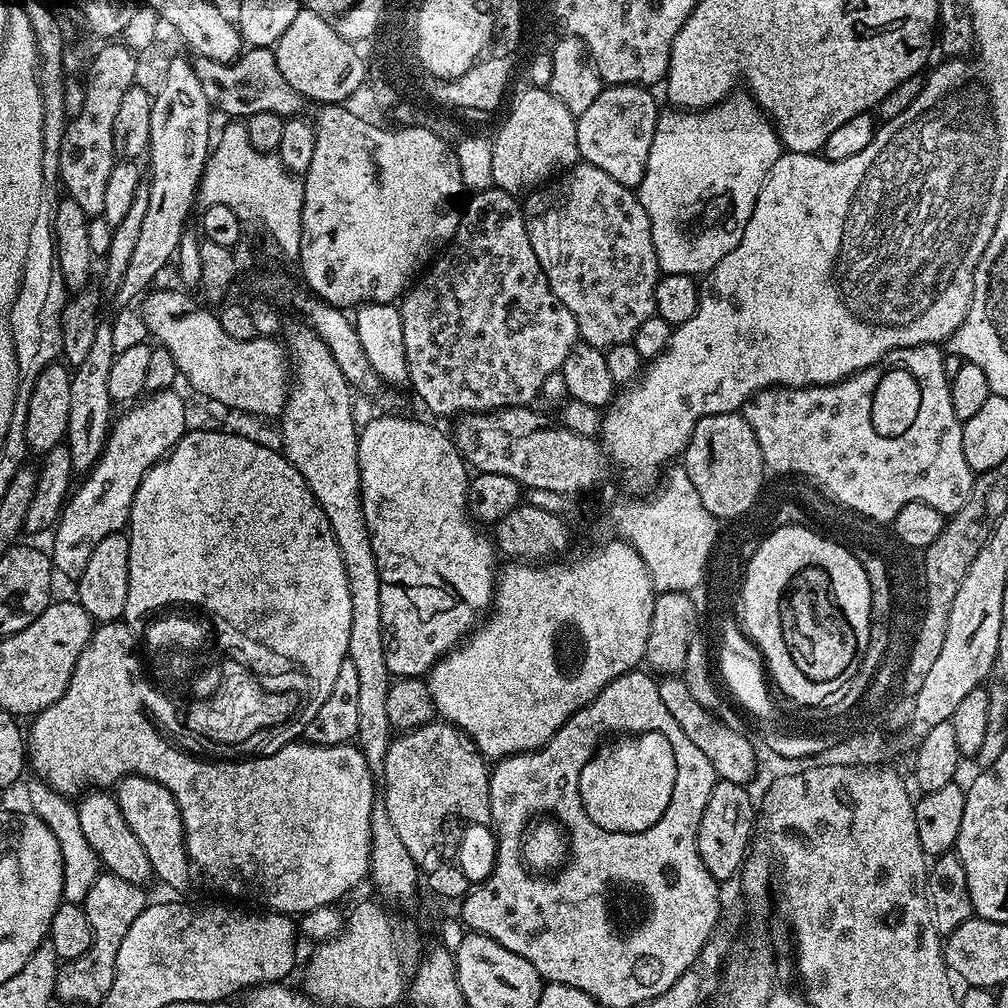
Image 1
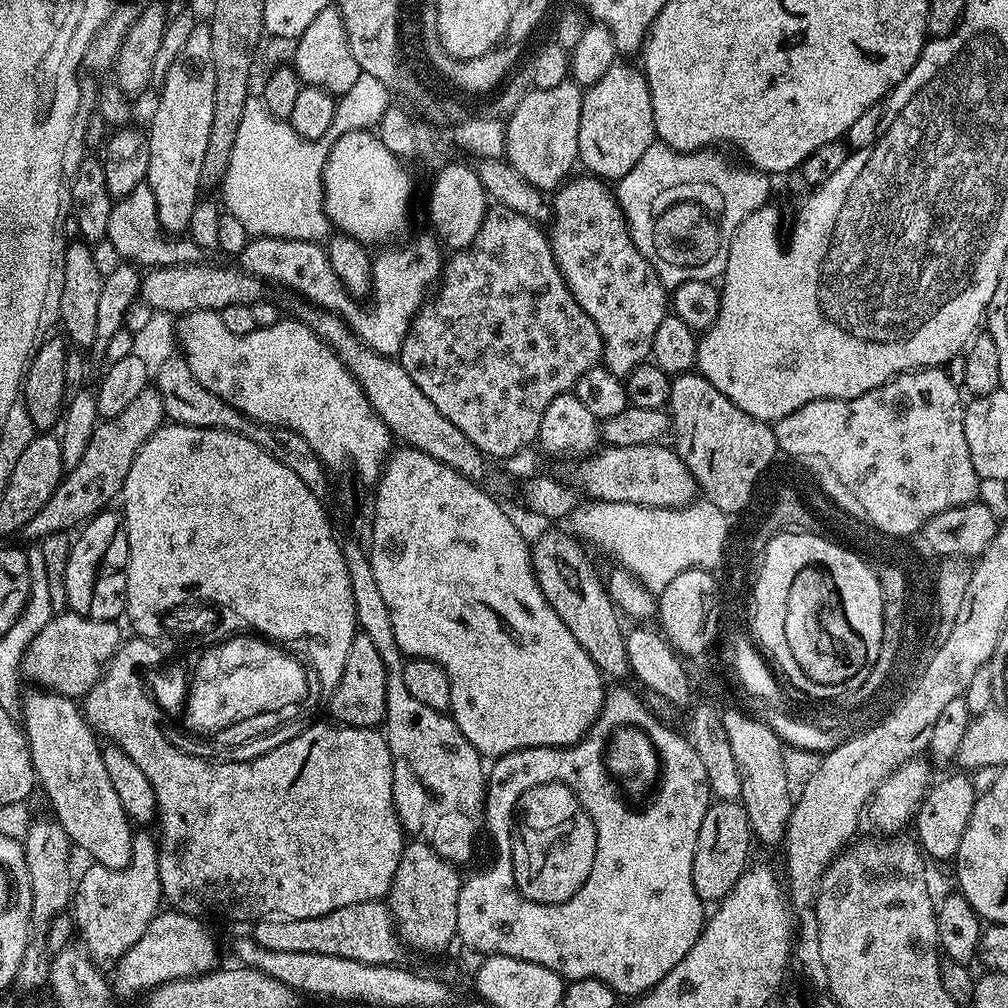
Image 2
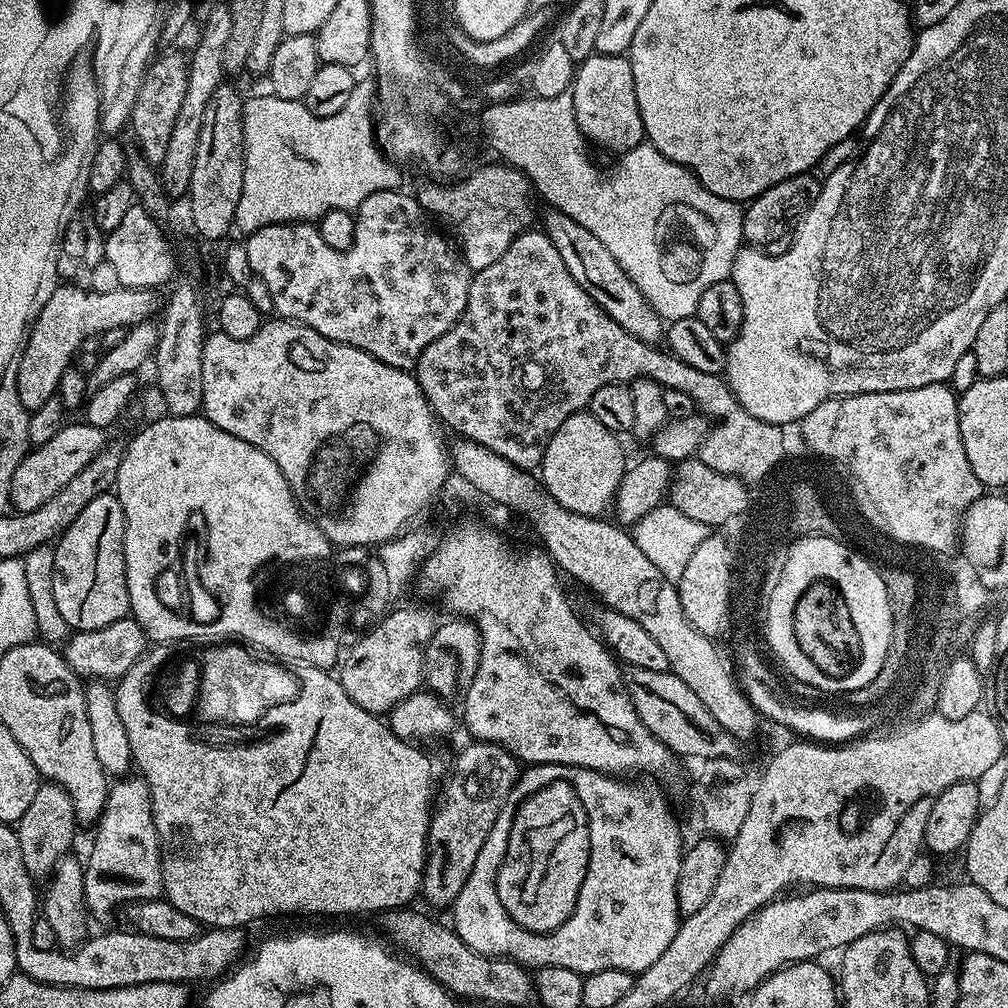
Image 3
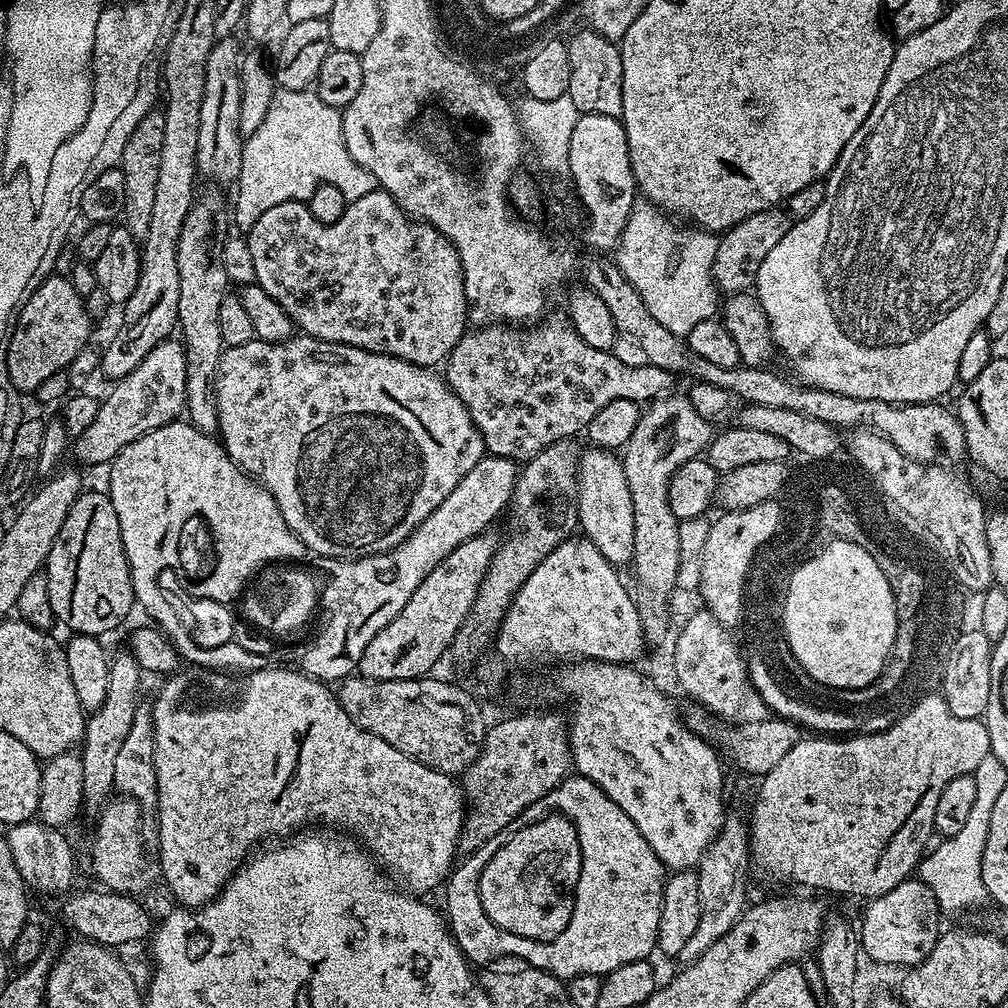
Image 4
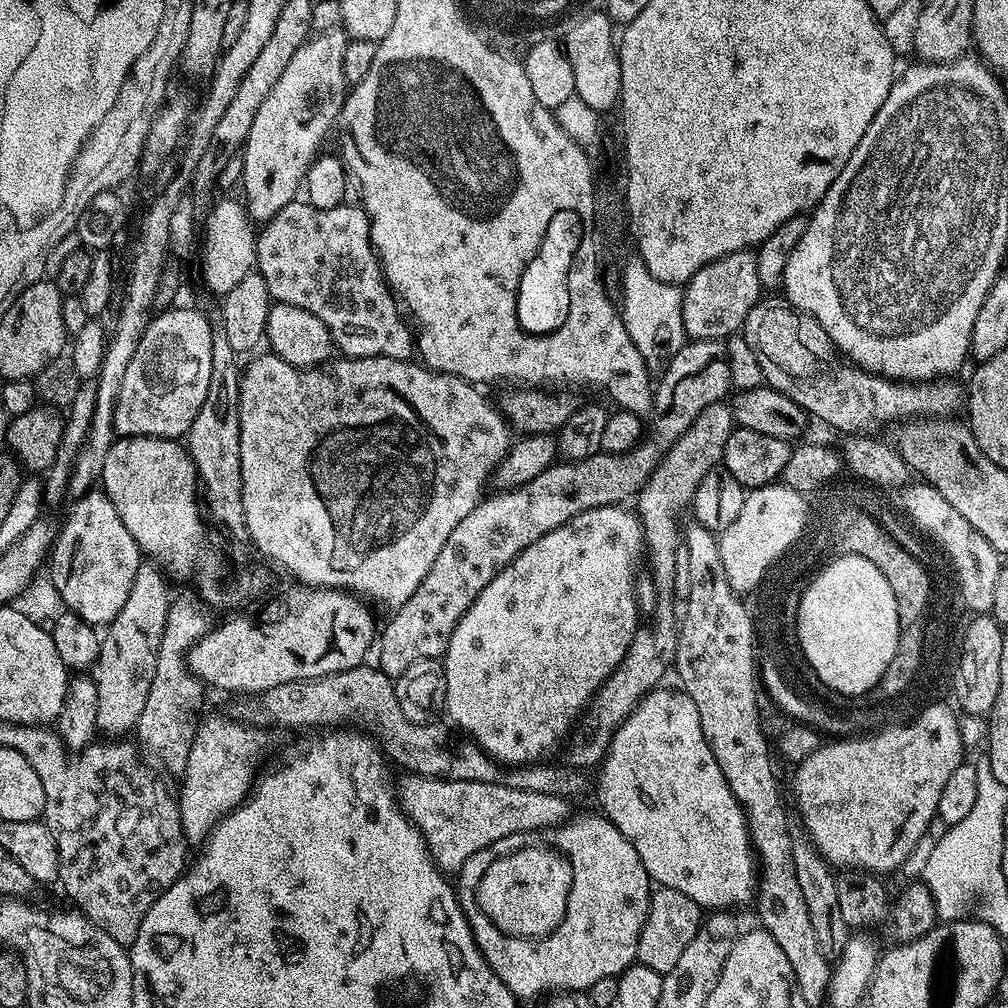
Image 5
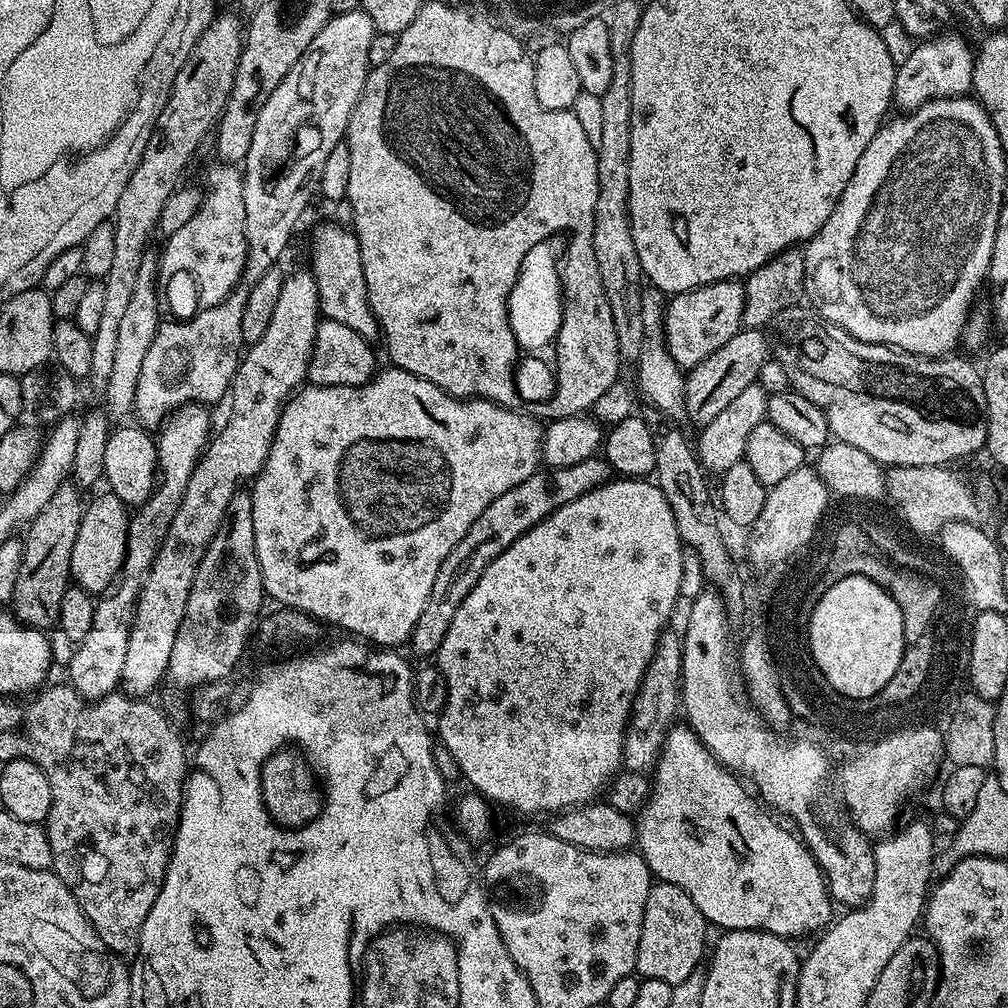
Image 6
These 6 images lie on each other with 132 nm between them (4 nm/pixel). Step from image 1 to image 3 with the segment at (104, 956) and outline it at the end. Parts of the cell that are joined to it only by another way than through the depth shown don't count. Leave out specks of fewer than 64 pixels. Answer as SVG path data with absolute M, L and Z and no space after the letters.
M129 774L109 787L104 812L94 831L92 853L84 864L84 902L91 915L108 916L119 904L120 908L136 901L155 900L163 893L160 839L143 776Z

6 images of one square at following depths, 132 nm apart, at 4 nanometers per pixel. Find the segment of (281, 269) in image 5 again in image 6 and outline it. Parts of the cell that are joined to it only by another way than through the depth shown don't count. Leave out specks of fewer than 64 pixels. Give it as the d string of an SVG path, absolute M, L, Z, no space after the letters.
M320 224L313 230L310 273L316 283L323 319L342 322L342 326L350 326L350 330L357 332L363 340L372 342L375 336L377 339L381 335L380 324L368 301L360 244L356 240L355 231L345 228L339 228L336 224Z

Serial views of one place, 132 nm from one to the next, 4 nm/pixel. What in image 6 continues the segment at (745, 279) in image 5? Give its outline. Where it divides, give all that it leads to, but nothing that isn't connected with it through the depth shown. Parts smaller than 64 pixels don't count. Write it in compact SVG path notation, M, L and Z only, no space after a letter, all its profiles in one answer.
M739 279L719 280L689 292L675 293L667 301L664 313L664 339L668 353L681 369L691 370L718 346L726 346L738 334L744 322L744 286Z

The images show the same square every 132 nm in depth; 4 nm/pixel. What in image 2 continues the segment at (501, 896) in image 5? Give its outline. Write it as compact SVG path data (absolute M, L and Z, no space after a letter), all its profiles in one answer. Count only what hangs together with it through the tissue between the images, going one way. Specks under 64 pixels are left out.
M564 783L531 787L513 813L511 862L517 890L536 904L561 904L585 884L597 840L592 819Z

